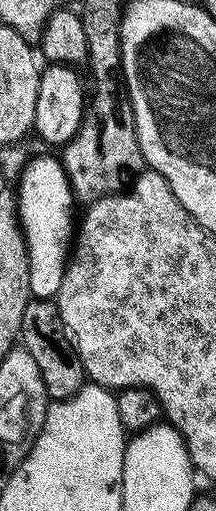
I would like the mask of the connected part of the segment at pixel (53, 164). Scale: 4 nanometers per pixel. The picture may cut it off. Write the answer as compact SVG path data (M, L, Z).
M35 158L28 161L23 170L23 175L19 177L19 224L23 227L23 235L29 248L29 288L32 299L45 298L54 299L61 288L63 273L67 267L69 257L69 247L73 242L73 226L71 230L71 205L76 205L77 199L71 192L71 182L67 178L67 173L62 161L55 158Z

